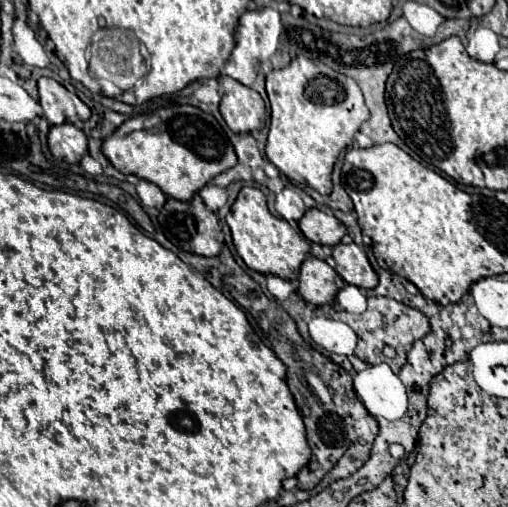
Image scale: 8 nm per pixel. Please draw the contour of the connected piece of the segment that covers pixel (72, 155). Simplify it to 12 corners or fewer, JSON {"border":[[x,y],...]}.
{"border":[[73,123],[49,129],[49,151],[55,159],[79,163],[87,137]]}

